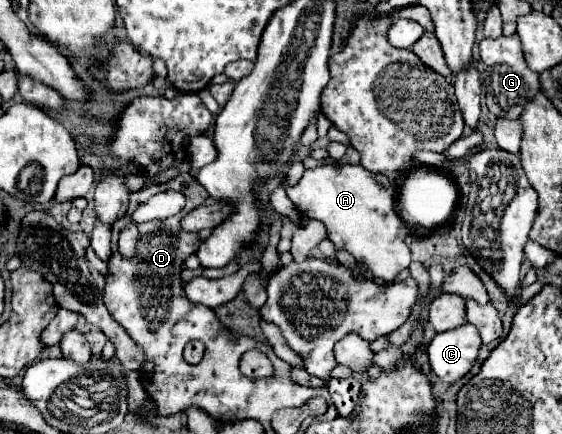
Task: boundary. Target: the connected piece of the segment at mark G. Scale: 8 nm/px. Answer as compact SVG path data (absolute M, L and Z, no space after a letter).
M518 35L500 37L500 39L482 39L480 61L484 65L482 81L486 87L486 105L490 113L494 113L496 117L518 119L526 103L530 103L530 99L534 99L534 95L540 91L540 75L526 67L526 59Z

